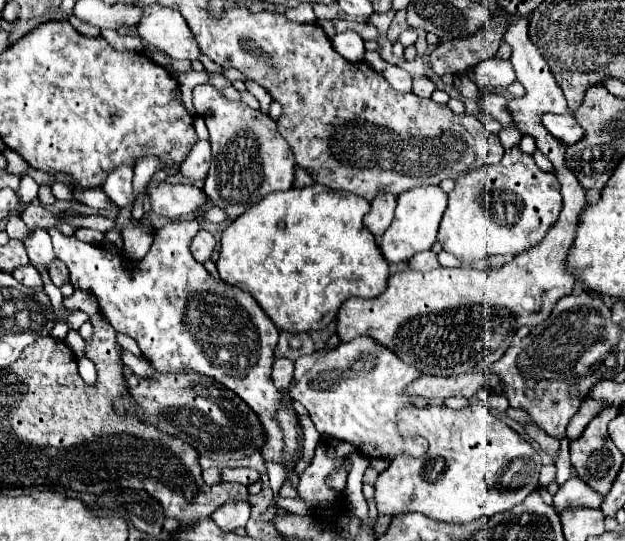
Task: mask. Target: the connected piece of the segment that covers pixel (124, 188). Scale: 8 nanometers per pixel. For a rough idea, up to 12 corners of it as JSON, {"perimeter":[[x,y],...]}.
{"perimeter":[[119,167],[103,183],[109,199],[125,209],[133,201],[133,169]]}

